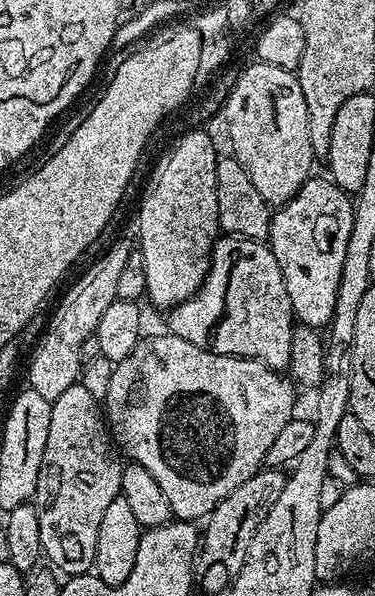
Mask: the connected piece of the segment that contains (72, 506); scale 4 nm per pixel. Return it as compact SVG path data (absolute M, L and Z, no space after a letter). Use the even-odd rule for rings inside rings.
M78 383L67 387L63 395L51 402L49 410L51 419L47 427L47 443L41 456L35 494L41 552L44 560L54 565L49 564L54 570L62 569L65 575L85 575L93 569L95 539L99 535L103 511L107 511L107 503L111 503L111 499L118 497L121 492L121 469L113 462L115 449L99 398L91 395L85 385Z

